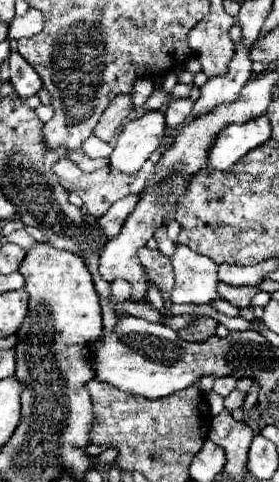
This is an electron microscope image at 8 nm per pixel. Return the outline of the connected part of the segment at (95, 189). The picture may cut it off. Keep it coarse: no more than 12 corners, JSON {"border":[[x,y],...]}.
{"border":[[70,158],[54,172],[68,192],[100,218],[116,200],[142,192],[156,164],[148,160],[138,176],[114,168],[82,172]]}

